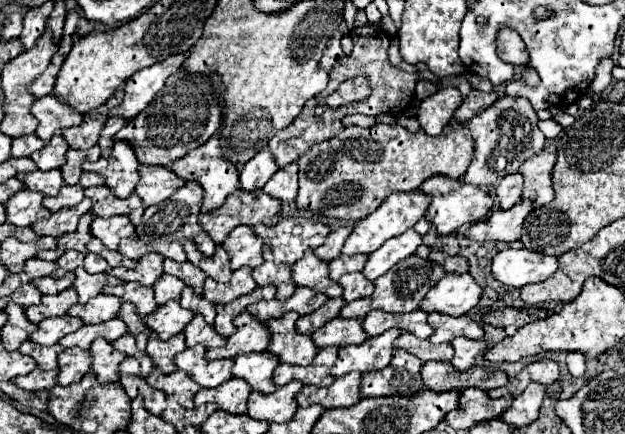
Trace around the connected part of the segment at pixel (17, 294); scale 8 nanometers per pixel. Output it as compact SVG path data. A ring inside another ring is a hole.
M22 284L18 290L14 290L10 294L10 300L24 306L24 308L32 306L32 304L38 304L40 298L42 298L42 294L38 294L38 290L34 290L34 286L30 286L30 284Z

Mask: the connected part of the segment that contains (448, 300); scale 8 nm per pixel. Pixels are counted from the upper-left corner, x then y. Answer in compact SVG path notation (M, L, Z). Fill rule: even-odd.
M446 274L434 290L430 290L418 310L424 312L440 312L448 316L462 316L468 314L482 296L482 288L470 274Z

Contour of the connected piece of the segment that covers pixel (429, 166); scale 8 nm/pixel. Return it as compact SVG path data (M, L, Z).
M452 120L446 130L440 136L428 136L422 130L418 134L410 134L400 124L388 126L388 124L376 124L372 128L358 128L350 126L344 128L338 136L324 140L320 144L314 144L306 154L298 160L298 196L296 196L296 208L298 210L310 210L312 214L324 216L324 218L336 218L336 220L362 220L368 214L372 214L392 192L412 192L418 190L418 186L432 178L432 176L446 176L446 178L462 178L466 172L466 166L470 164L470 158L474 154L474 142L470 138L470 130L466 124L458 124Z

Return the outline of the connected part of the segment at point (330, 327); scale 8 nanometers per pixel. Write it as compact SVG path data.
M334 318L326 322L326 326L318 328L312 334L312 340L316 348L326 348L326 346L358 346L366 340L366 332L362 330L360 320L346 320L346 318Z

